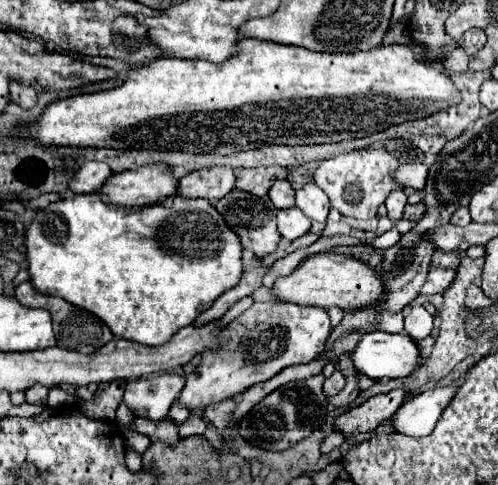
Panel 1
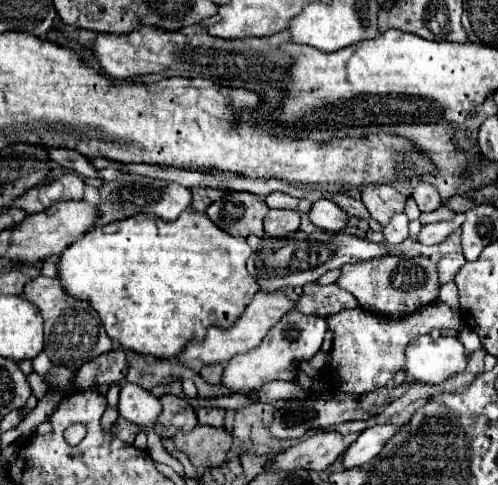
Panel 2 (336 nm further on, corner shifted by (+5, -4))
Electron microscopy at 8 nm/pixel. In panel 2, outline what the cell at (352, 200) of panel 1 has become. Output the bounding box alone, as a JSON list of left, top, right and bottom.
[360,184,406,226]

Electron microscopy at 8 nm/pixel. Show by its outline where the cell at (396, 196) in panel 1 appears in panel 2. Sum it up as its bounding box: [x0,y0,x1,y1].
[384,212,408,244]

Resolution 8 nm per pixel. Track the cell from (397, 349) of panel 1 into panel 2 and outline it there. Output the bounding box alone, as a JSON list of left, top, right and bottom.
[402,328,482,384]

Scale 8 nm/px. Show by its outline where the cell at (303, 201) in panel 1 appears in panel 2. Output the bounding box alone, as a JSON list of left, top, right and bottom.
[308,198,346,232]

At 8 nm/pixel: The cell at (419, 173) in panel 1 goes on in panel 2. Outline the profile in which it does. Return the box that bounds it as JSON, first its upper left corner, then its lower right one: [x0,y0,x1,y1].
[412,182,442,212]

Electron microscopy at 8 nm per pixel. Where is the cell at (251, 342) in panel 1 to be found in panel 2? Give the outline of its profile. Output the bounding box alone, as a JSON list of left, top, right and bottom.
[222,310,326,392]

